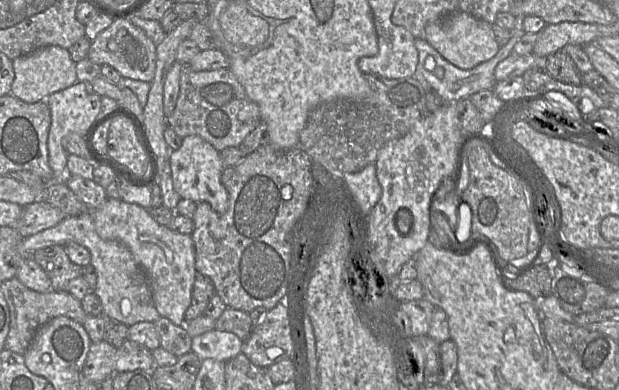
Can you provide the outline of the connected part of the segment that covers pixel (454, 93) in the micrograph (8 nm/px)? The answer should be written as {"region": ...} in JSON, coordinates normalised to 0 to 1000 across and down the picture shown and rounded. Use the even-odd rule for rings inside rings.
{"region":[[[834,46],[834,64],[826,82],[826,97],[814,118],[808,121],[805,136],[792,154],[784,156],[769,172],[748,179],[724,159],[716,144],[703,128],[687,100],[670,97],[670,121],[675,128],[675,164],[669,192],[683,192],[693,218],[703,228],[719,259],[738,259],[758,251],[759,244],[779,231],[796,231],[801,205],[798,179],[801,169],[817,151],[829,131],[832,113],[848,87],[843,69],[843,46]],[[691,144],[700,144],[704,154],[704,174],[700,185],[687,177],[685,162]]]}

